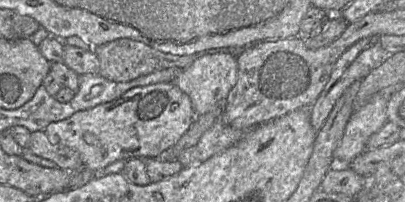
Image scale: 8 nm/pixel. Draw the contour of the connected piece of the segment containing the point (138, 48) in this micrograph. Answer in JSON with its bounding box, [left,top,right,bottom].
[93,38,200,82]

